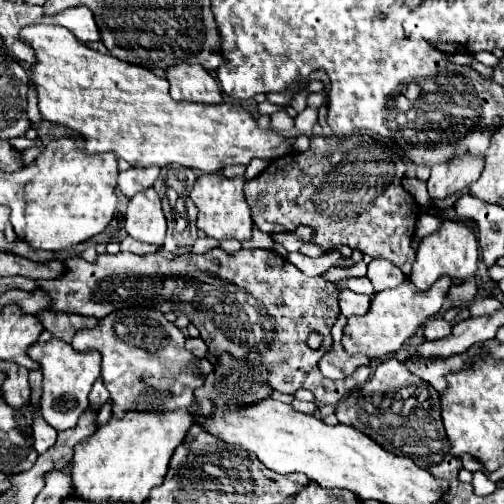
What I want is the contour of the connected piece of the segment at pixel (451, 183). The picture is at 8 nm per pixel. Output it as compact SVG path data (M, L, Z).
M466 156L464 160L450 160L446 164L434 164L428 180L430 200L444 200L468 190L468 186L480 176L482 168L484 162L476 160L474 156Z

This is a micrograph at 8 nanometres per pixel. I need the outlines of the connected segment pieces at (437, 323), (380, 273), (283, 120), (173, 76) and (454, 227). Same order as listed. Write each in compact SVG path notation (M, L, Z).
M434 318L424 324L424 336L426 340L444 338L448 332L452 332L452 322L446 322L444 318Z
M372 260L368 264L368 280L374 286L374 292L396 288L400 282L404 282L404 274L388 260Z
M274 112L270 116L270 128L280 132L280 134L286 134L288 130L294 128L294 120L286 112Z
M178 62L170 66L166 72L172 98L198 104L222 104L220 84L200 64Z
M444 220L442 228L438 232L420 240L420 246L416 252L416 262L414 262L414 268L410 274L410 282L418 290L428 290L430 284L434 284L442 276L450 276L452 280L466 282L468 276L476 274L476 262L478 262L478 240L476 240L474 232L466 224Z

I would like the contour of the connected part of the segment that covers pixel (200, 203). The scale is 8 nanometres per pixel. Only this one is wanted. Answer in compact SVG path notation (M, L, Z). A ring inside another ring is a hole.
M220 172L198 176L198 180L190 192L190 198L192 198L194 206L198 208L196 226L200 230L204 230L210 238L238 240L238 242L246 242L250 238L254 224L250 218L250 206L242 192L244 184L246 184L246 178L226 178Z

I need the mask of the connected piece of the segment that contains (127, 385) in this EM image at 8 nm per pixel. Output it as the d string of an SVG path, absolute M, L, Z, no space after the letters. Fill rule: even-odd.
M124 308L108 314L98 322L92 330L76 332L72 340L72 348L76 352L98 350L102 354L102 382L110 392L112 400L112 416L122 418L126 412L132 410L148 410L148 402L144 400L160 400L162 408L198 408L198 400L194 390L204 384L204 376L208 376L214 366L206 358L196 358L186 350L186 336L178 330L172 322L164 318L162 312L150 308Z

